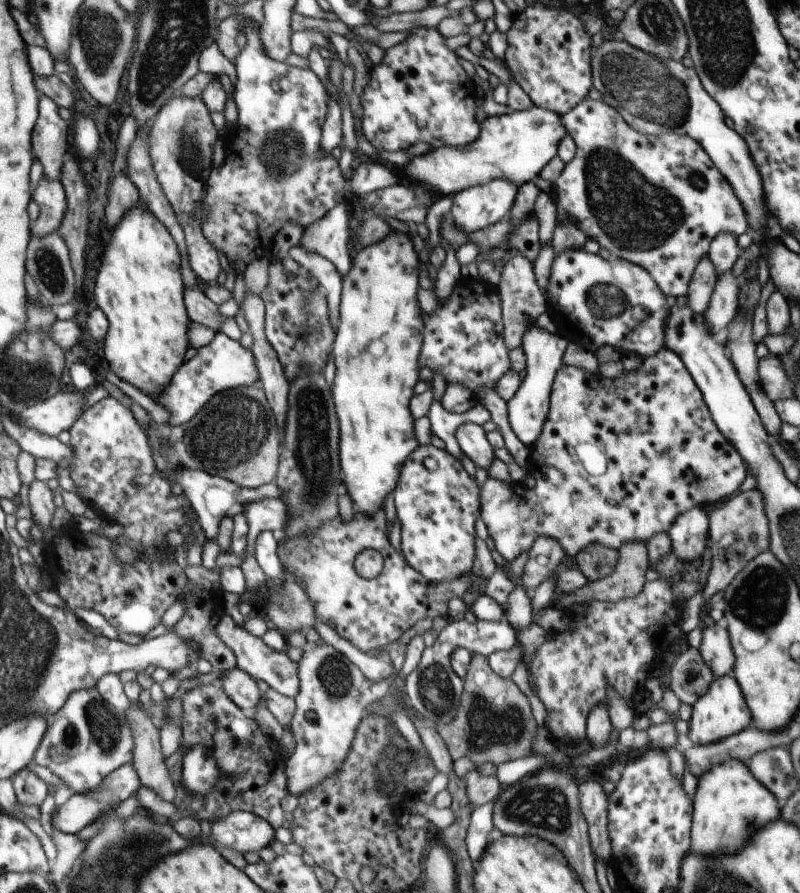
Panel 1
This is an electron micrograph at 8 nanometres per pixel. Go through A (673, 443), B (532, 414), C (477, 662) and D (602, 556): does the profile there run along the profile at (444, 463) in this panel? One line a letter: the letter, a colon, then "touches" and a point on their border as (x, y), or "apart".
A: touches (480, 504)
B: apart
C: apart
D: apart

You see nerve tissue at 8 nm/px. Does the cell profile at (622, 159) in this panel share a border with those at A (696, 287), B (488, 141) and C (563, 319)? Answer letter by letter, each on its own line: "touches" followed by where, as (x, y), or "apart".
A: touches (692, 273)
B: touches (562, 124)
C: touches (648, 272)

